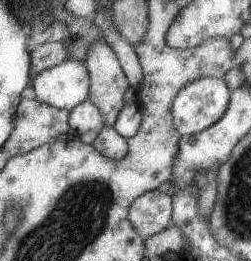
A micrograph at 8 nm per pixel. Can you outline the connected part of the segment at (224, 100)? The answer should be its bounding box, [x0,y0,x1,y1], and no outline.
[172,76,232,135]

